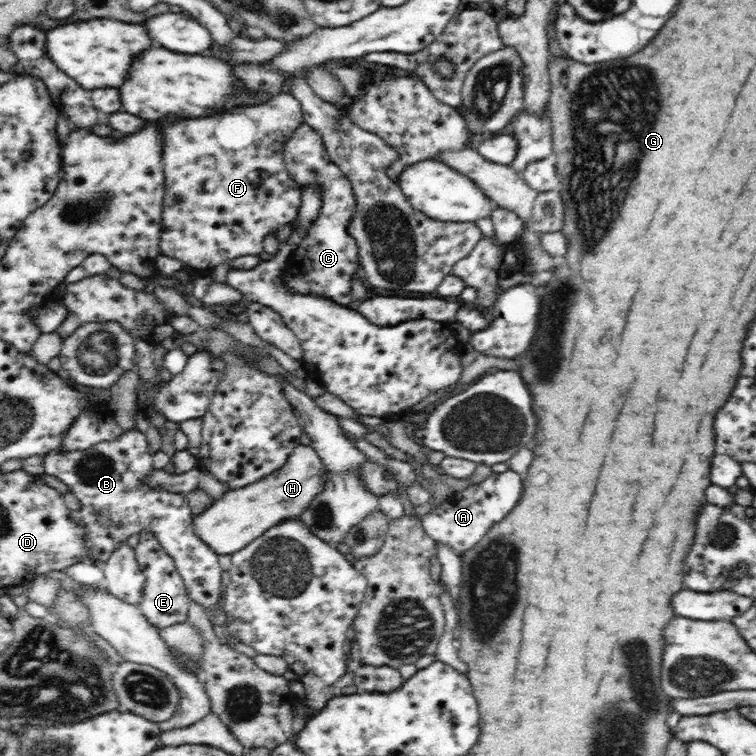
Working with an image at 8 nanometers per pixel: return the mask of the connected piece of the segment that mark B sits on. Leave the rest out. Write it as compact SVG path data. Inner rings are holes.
M132 428L124 431L118 440L100 442L88 450L46 454L42 462L44 474L58 478L78 498L81 507L70 510L69 517L85 528L84 543L88 547L89 560L94 565L100 567L105 563L132 534L149 530L156 536L166 555L174 559L188 598L204 607L212 624L225 627L229 623L229 616L223 607L210 609L219 600L224 600L224 595L220 594L223 572L218 561L220 556L194 532L194 515L186 493L170 492L143 484L144 478L154 471L147 435Z

